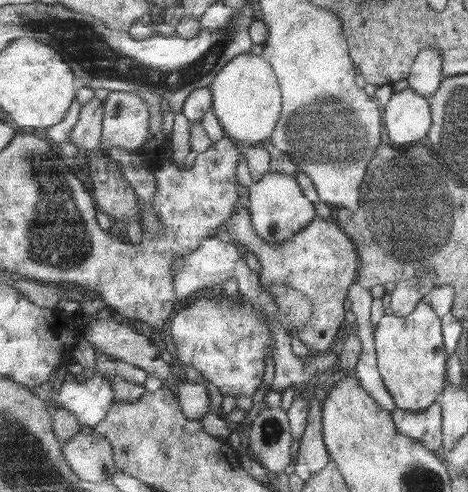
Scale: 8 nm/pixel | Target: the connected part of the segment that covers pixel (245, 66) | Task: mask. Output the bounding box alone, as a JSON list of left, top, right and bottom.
[210,52,284,146]

